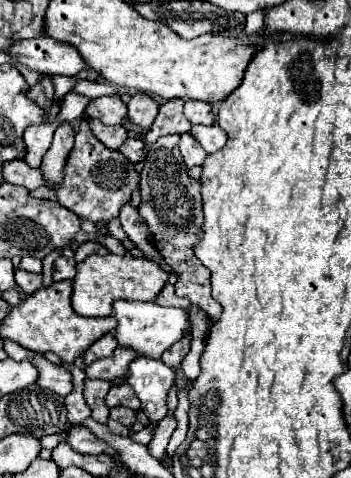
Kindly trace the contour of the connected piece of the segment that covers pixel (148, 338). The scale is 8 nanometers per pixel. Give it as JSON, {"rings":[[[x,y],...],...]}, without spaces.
{"rings":[[[116,299],[112,303],[114,309],[114,317],[118,321],[116,327],[116,341],[120,347],[132,349],[138,355],[144,357],[152,357],[152,359],[160,359],[162,353],[174,345],[178,339],[182,339],[182,335],[190,329],[190,321],[188,321],[188,313],[176,307],[162,307],[154,301],[150,303],[142,303],[142,301],[128,301],[128,299]]]}

